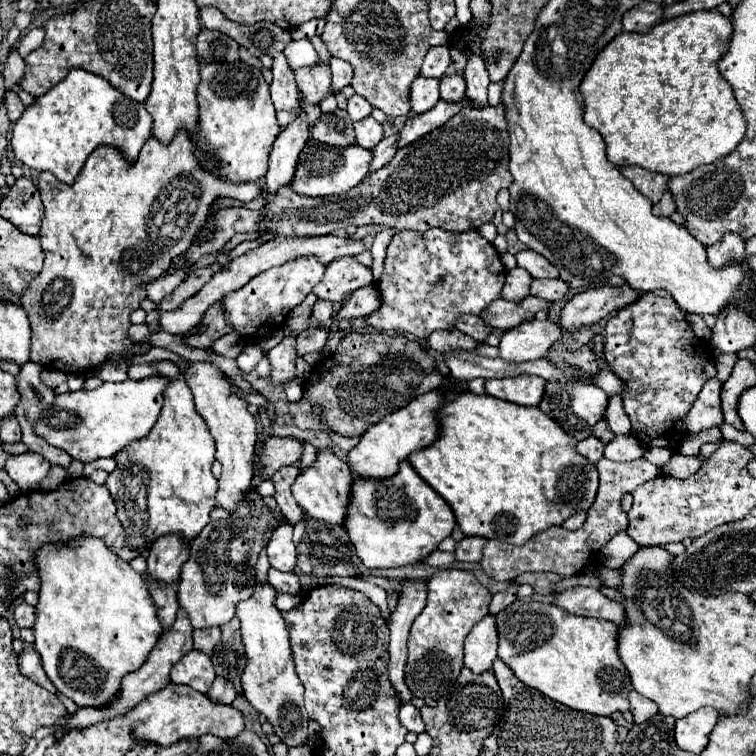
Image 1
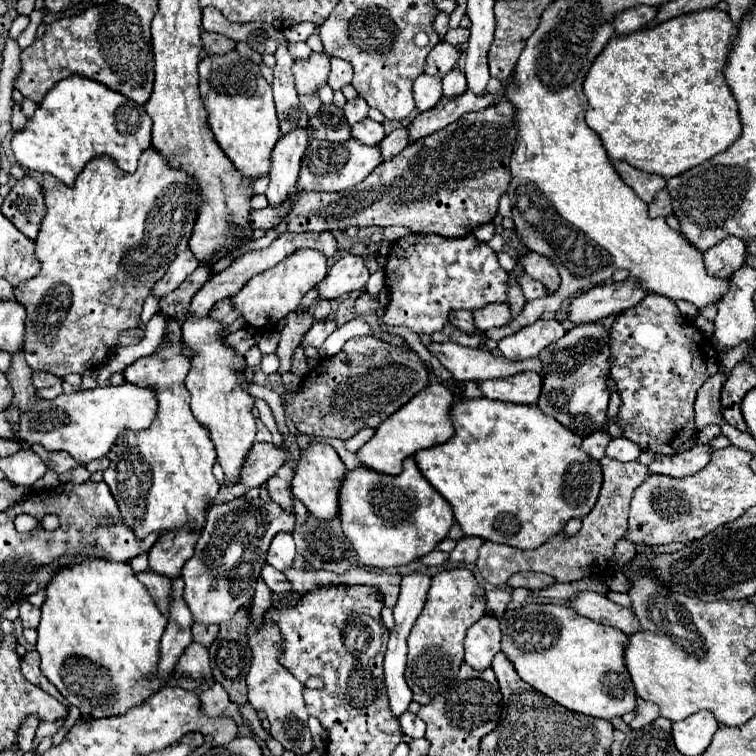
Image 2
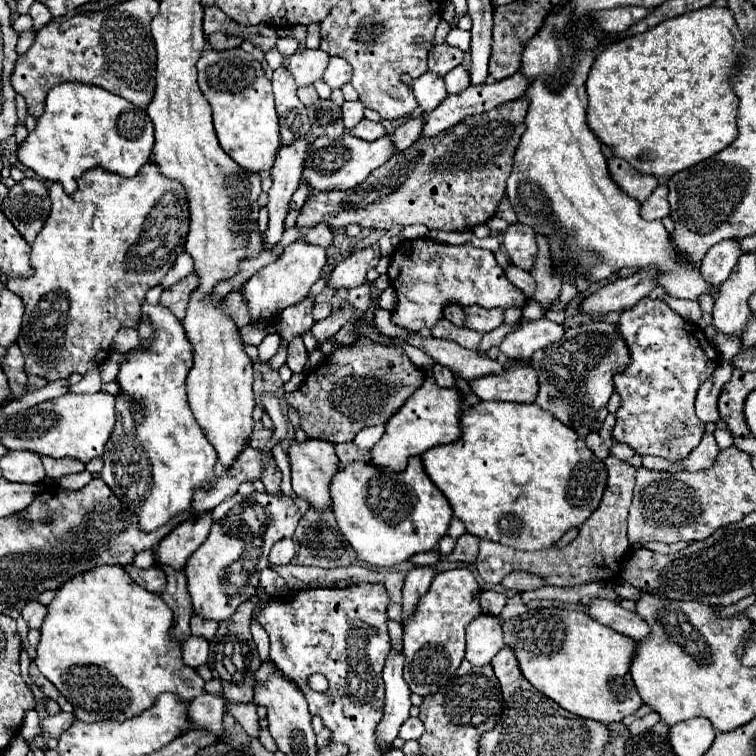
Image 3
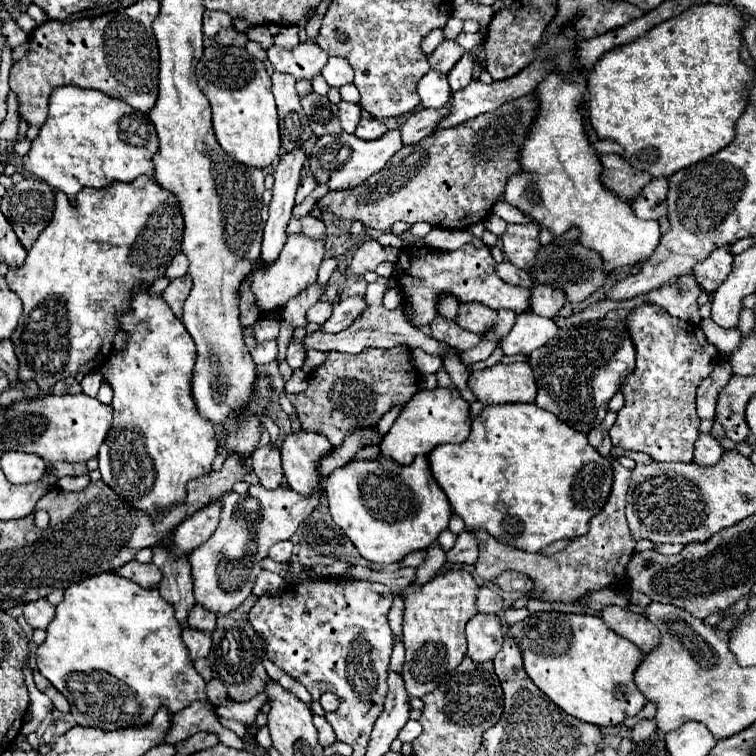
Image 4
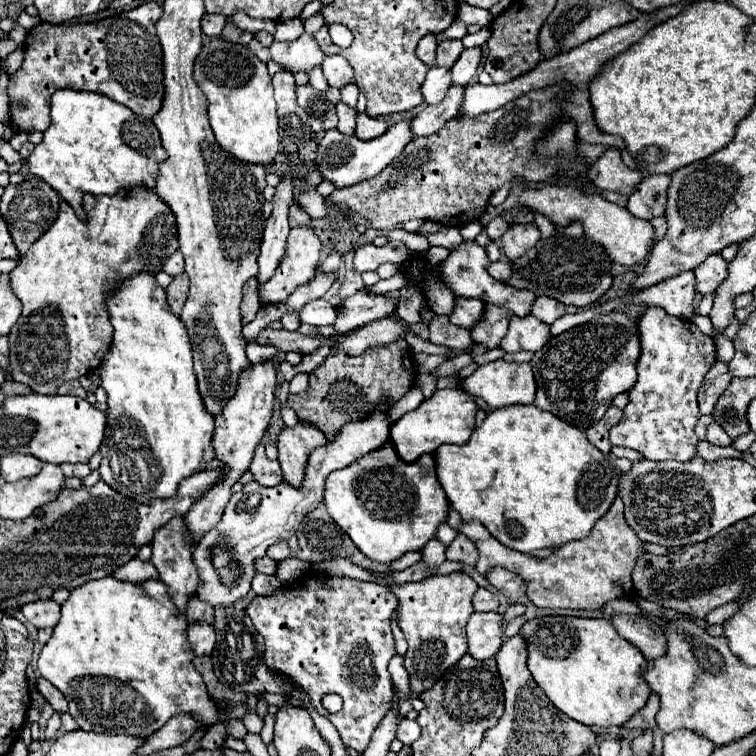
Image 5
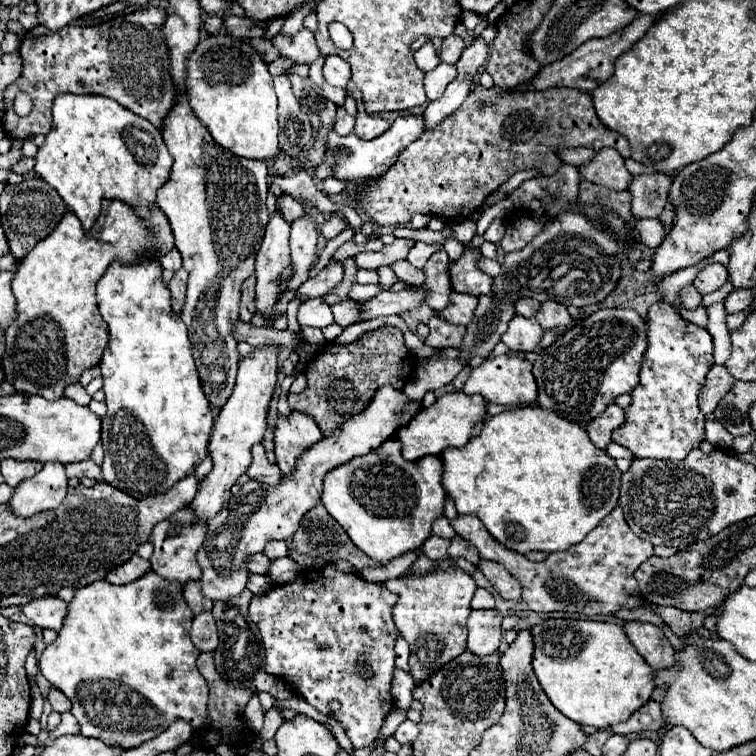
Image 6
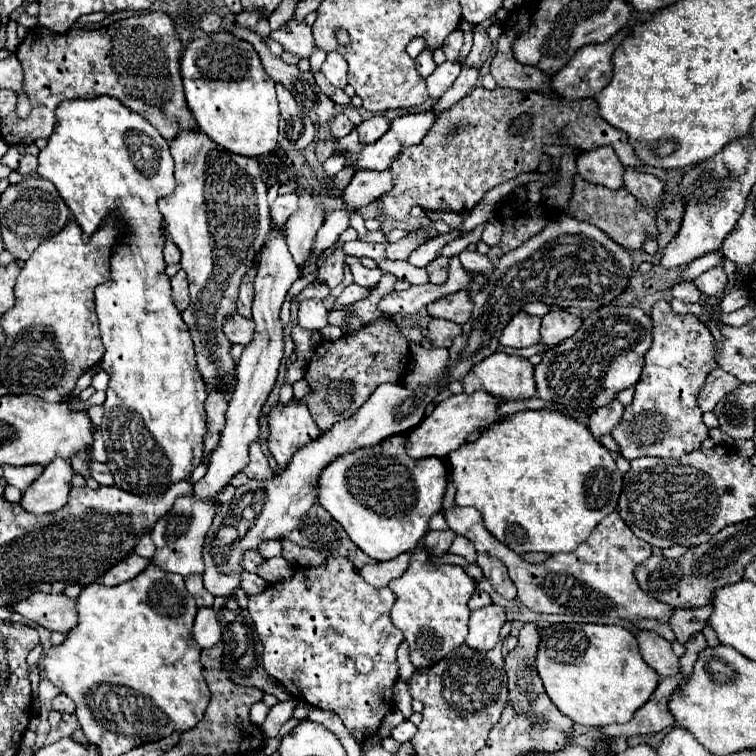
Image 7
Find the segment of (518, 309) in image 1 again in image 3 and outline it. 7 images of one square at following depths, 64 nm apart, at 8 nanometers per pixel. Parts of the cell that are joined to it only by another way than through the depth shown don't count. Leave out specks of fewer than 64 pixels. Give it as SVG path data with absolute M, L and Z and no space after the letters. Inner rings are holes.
M468 306L464 308L466 314L466 328L476 330L480 334L486 334L494 328L498 328L504 322L504 310L500 308L480 308L480 306Z

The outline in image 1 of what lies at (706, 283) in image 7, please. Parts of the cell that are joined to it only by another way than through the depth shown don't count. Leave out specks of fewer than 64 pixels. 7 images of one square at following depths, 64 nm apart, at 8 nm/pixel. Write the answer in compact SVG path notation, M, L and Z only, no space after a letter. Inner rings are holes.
M734 232L724 234L724 238L708 246L706 252L708 252L708 264L712 268L724 268L728 264L742 264L746 258L744 240L740 238L740 234L734 234Z

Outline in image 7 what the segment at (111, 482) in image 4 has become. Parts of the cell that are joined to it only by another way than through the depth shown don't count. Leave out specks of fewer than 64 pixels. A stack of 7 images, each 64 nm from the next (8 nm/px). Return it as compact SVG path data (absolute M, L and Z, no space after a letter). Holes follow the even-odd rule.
M100 96L100 98L92 98L92 100L66 100L66 102L62 102L58 106L56 118L58 120L56 120L54 132L52 132L52 136L48 140L48 146L38 156L38 174L42 178L50 180L56 186L56 190L60 192L60 196L64 198L68 208L72 210L72 216L76 220L76 224L82 228L86 240L102 226L102 222L108 216L118 216L124 222L124 228L122 228L124 234L118 240L116 248L112 250L112 258L110 258L110 262L112 262L112 266L110 266L110 280L96 288L96 314L98 314L98 320L100 320L100 336L102 336L102 342L106 346L106 354L102 358L102 368L110 376L110 384L108 384L108 390L106 390L106 402L104 402L104 418L102 418L102 424L100 424L100 430L102 430L104 442L106 442L106 450L108 450L108 468L112 470L118 488L122 488L126 492L132 492L132 494L140 494L140 496L142 494L156 496L156 494L166 492L174 482L186 480L192 474L192 470L200 464L200 458L204 456L202 442L204 442L204 428L206 428L206 416L204 416L206 384L202 380L202 374L196 368L194 344L192 344L188 326L184 324L182 314L176 312L176 306L174 306L174 300L172 300L172 294L170 294L170 278L164 272L166 270L166 262L162 258L162 248L164 248L164 242L166 242L166 236L164 236L166 230L164 230L164 218L162 218L162 214L158 210L158 200L164 198L164 196L170 196L174 192L174 188L176 188L176 182L174 182L174 160L170 156L168 142L156 132L156 128L150 122L146 122L140 114L132 112L130 108L126 108L116 98Z

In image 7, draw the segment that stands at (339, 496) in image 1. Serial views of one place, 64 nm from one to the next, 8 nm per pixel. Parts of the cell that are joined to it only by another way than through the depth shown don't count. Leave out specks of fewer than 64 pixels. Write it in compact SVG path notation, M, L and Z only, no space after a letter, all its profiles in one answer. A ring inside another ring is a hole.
M300 400L276 404L268 412L268 448L278 466L284 468L294 452L320 436L320 428L310 416L310 410Z

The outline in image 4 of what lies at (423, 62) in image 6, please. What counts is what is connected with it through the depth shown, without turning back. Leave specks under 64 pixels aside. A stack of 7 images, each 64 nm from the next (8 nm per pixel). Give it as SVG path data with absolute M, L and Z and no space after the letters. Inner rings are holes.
M432 30L432 32L422 40L422 52L424 52L424 56L430 56L442 40L444 40L442 30Z

